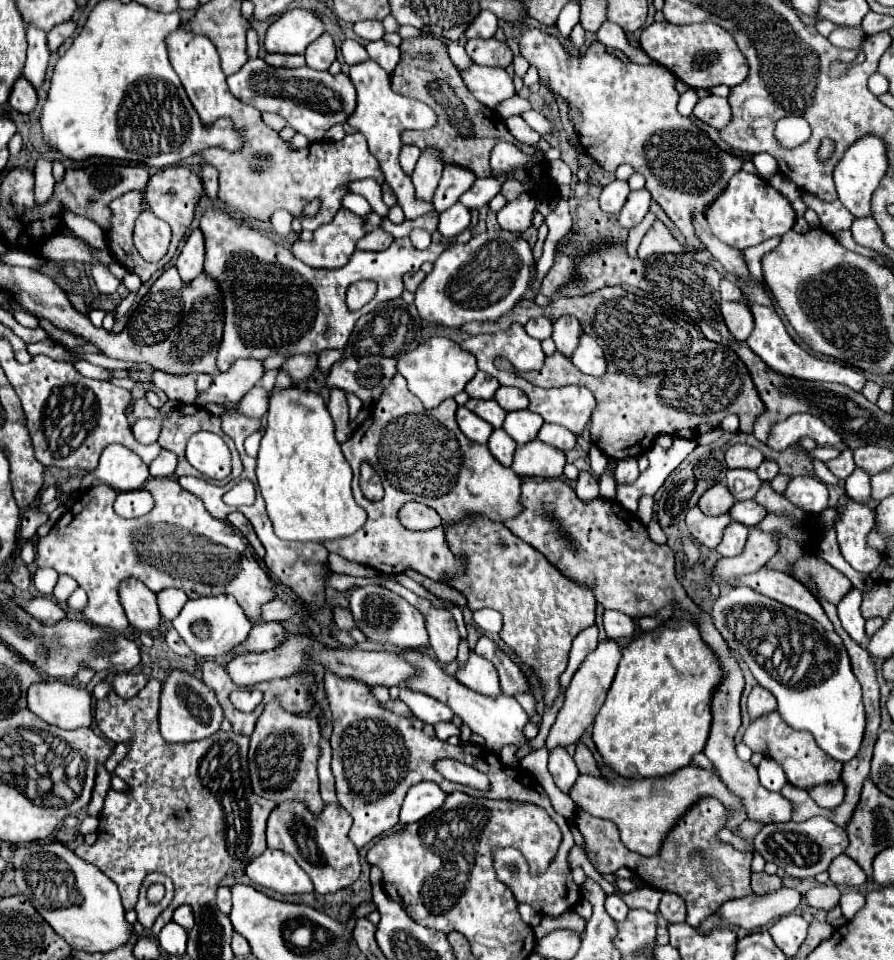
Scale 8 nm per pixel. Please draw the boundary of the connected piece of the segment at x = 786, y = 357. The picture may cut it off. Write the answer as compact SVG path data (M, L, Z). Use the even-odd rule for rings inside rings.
M750 305L750 311L754 315L754 331L750 333L750 337L746 339L748 347L776 373L784 375L784 377L794 377L800 381L832 381L832 383L842 383L846 387L850 387L852 391L862 391L866 377L858 371L852 371L850 367L844 367L832 359L820 359L816 355L810 355L808 351L804 351L800 345L796 345L792 341L792 337L786 333L786 327L782 323L782 319L778 317L778 313L770 307L762 307L762 305Z

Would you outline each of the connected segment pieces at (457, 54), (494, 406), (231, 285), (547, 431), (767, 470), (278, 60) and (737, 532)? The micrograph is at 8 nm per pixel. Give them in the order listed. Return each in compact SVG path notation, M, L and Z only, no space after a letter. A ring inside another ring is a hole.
M444 43L446 45L446 53L448 53L448 57L452 59L452 63L458 67L458 69L466 69L466 65L472 65L472 59L470 57L466 57L466 51L464 51L464 47L462 45L458 45L458 43Z
M470 399L468 403L466 403L466 407L472 411L472 413L476 413L478 417L482 417L484 421L488 421L492 427L502 427L502 423L504 423L504 417L506 417L506 409L502 409L494 399L488 399L488 401L484 401L484 399Z
M206 209L200 219L200 229L206 239L206 263L204 273L212 275L216 281L220 281L220 289L224 295L226 305L226 331L222 345L218 349L218 369L226 372L236 359L242 357L270 357L272 353L278 353L282 349L282 355L294 357L300 353L312 353L320 355L326 349L342 349L348 343L348 337L356 325L356 321L370 313L378 303L398 299L404 291L402 277L410 271L418 271L422 263L436 261L450 243L432 243L428 249L418 251L408 237L396 239L388 249L384 251L354 251L348 265L340 269L312 269L304 265L300 259L296 259L288 249L284 249L274 239L258 233L246 223L236 221L226 211L220 209ZM354 281L374 281L376 283L376 295L374 299L364 305L358 311L348 311L346 307L346 289Z
M552 423L542 425L538 439L560 451L570 451L576 445L576 435L570 429L562 427L562 425L552 425Z
M764 461L760 467L758 467L758 477L762 477L762 481L772 481L776 475L778 475L778 463L776 461Z
M266 53L264 61L266 61L268 65L274 65L274 67L302 67L302 65L306 65L304 55L278 55L278 53Z
M732 521L726 527L722 543L718 545L718 553L724 555L724 557L736 557L736 555L740 555L744 551L746 539L748 539L748 527L742 525L742 523Z

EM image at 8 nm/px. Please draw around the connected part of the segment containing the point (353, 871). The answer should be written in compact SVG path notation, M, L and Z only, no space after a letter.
M282 801L276 805L276 809L270 813L268 819L268 847L290 853L298 861L298 865L310 875L316 893L334 893L338 889L350 887L360 877L360 857L348 839L350 827L352 827L352 817L338 803L326 803L324 811L316 817L302 801Z

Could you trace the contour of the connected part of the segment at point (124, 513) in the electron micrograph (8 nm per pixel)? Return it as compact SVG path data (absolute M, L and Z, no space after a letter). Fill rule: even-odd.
M146 489L118 493L118 497L114 501L114 511L124 519L142 517L142 515L150 513L152 507L154 507L154 497Z

